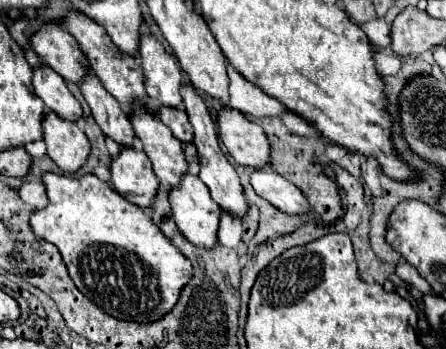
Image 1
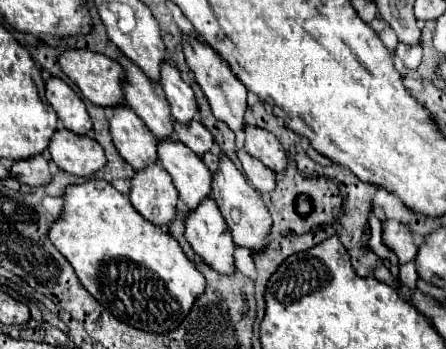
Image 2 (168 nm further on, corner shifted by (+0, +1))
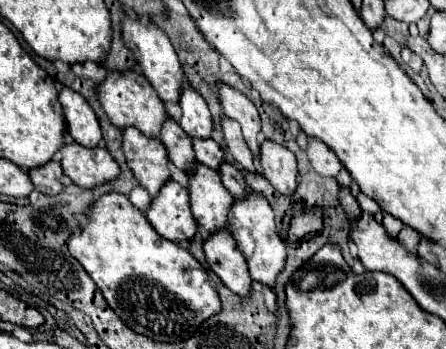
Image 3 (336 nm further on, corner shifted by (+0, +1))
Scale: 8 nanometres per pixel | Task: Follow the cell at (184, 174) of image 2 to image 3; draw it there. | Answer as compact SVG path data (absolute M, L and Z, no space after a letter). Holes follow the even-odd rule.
M196 165L196 175L188 175L190 203L194 219L208 233L216 233L228 227L228 211L236 203L230 191L222 185L218 171Z

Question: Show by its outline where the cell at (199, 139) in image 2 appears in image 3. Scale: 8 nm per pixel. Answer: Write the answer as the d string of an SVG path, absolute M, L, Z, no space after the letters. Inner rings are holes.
M194 139L192 143L196 151L196 161L218 171L224 163L224 151L218 147L218 143L214 139Z

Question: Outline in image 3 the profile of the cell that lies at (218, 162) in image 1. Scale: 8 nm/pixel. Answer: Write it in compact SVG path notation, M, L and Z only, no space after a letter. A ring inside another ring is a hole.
M252 191L246 199L236 199L236 205L232 207L228 221L230 221L228 229L230 229L232 237L236 239L238 249L242 251L242 255L248 261L252 279L264 287L274 289L276 277L286 265L286 247L284 247L284 241L276 233L274 213L272 213L272 207L268 205L268 201L262 195Z

